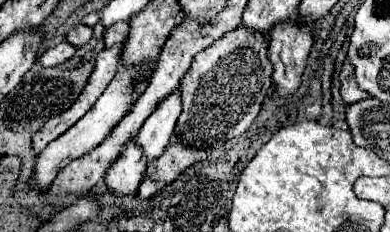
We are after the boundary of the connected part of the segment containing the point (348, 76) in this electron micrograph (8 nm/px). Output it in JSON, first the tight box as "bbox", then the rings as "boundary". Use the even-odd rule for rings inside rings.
{"bbox":[339,60,369,104],"boundary":[[[349,60],[343,62],[343,70],[339,74],[339,80],[341,80],[341,96],[343,96],[343,100],[347,104],[353,104],[353,102],[363,100],[363,98],[369,96],[365,90],[359,88],[357,78],[355,78],[355,72],[353,72],[353,64]]]}

